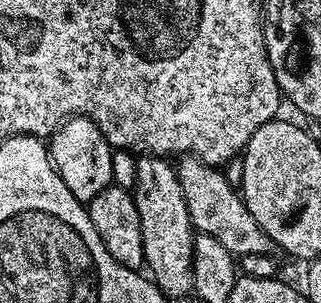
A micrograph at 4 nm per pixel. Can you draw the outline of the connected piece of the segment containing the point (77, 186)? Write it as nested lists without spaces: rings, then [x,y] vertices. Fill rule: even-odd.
[[[71,117],[49,136],[48,154],[57,167],[64,185],[84,205],[89,204],[96,193],[100,193],[105,187],[111,186],[114,175],[115,152],[110,142],[100,133],[100,129],[90,119],[85,117]]]

